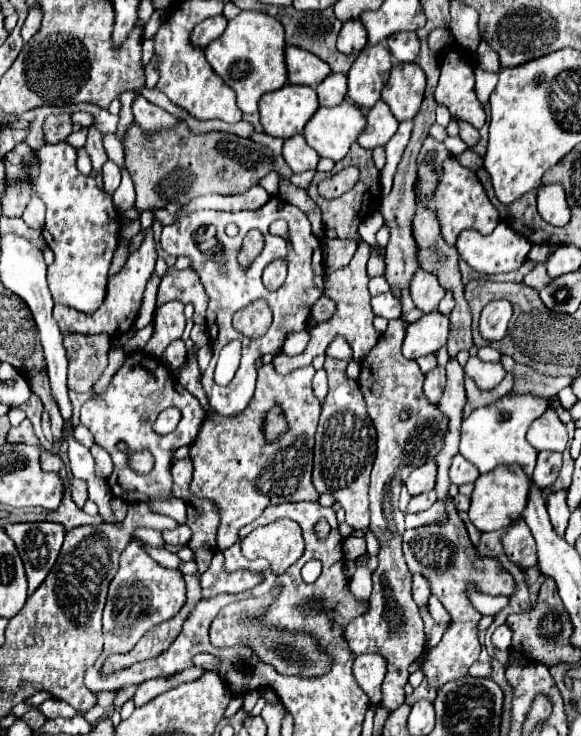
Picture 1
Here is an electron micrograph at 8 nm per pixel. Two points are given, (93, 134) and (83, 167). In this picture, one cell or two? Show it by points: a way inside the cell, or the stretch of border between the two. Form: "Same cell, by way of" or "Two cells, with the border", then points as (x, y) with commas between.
Two cells, with the border (84, 147), (86, 148), (88, 155), (90, 155), (90, 159), (92, 160), (93, 175)

